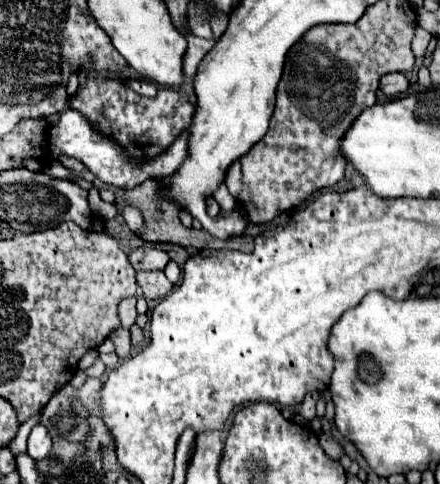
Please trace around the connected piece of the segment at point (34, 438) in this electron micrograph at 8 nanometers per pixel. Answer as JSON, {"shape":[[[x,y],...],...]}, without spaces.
{"shape":[[[37,424],[29,434],[27,454],[33,460],[43,460],[49,452],[51,452],[51,436],[49,436],[47,428],[43,428],[43,424]]]}

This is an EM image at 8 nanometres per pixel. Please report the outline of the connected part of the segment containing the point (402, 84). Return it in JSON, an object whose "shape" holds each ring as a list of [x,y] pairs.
{"shape":[[[393,72],[393,74],[385,74],[379,82],[379,88],[385,96],[399,96],[409,88],[409,82],[405,78],[405,74],[401,72]]]}

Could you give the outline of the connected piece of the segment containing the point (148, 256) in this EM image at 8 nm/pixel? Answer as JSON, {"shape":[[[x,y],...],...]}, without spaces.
{"shape":[[[137,248],[131,252],[129,262],[137,272],[139,270],[163,270],[169,262],[169,256],[167,252],[157,250],[157,248]]]}

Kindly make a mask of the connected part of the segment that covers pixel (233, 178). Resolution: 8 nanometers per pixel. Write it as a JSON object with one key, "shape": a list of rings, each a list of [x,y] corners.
{"shape":[[[239,162],[231,164],[231,168],[227,170],[225,184],[227,184],[229,194],[231,194],[233,198],[237,198],[237,196],[239,196],[239,192],[241,192],[241,166],[239,166]]]}

